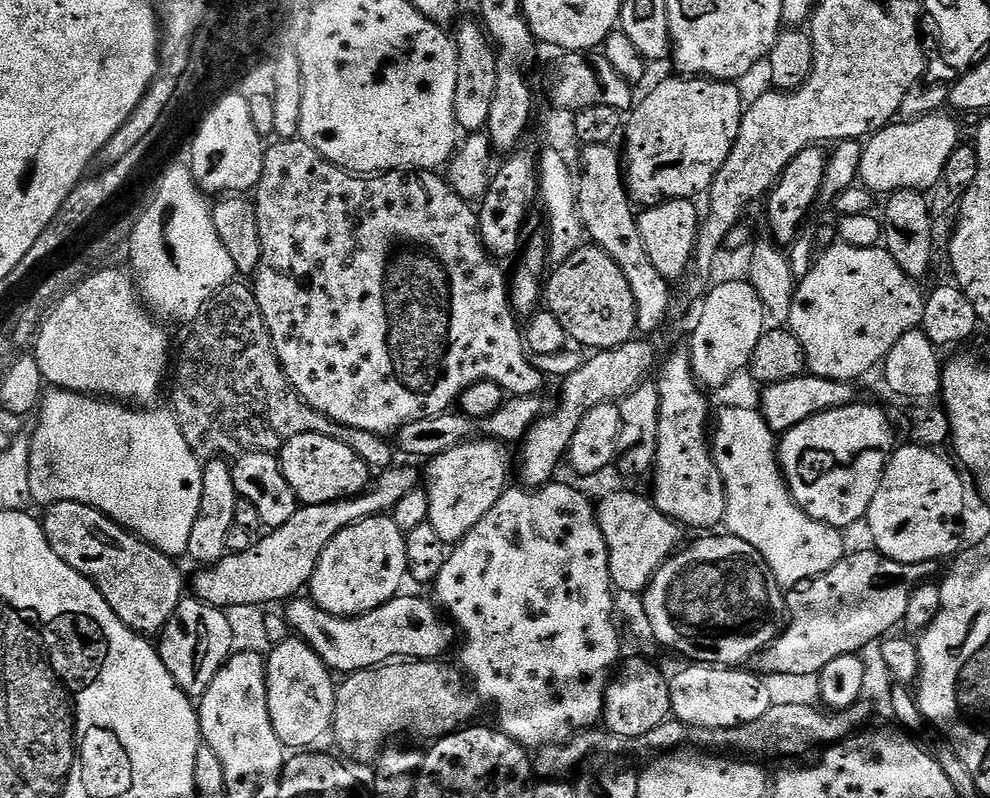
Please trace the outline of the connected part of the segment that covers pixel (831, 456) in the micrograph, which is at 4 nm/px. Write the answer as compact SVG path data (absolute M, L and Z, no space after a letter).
M853 402L812 416L783 433L778 440L778 459L796 505L810 514L810 518L841 530L848 530L851 524L856 524L859 520L861 523L867 517L870 502L874 502L874 494L878 494L884 468L897 443L887 414L876 404L860 403Z

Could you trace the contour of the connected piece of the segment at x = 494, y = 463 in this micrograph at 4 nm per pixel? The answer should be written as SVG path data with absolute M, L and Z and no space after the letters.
M469 438L427 461L428 524L434 526L442 542L449 546L459 544L460 539L482 520L509 483L508 464L500 449L503 447L491 438L476 439Z

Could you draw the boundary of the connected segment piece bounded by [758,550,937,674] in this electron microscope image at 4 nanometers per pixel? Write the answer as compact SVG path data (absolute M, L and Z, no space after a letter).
M869 550L869 552L856 552L853 554L846 554L842 559L830 566L830 570L823 572L821 576L814 577L813 580L806 580L799 585L795 590L789 591L786 596L786 627L781 631L780 635L760 653L758 663L765 668L765 673L772 674L812 674L819 673L826 666L826 662L834 662L834 658L842 658L842 654L850 654L851 652L860 654L868 642L875 640L883 641L885 637L893 631L891 630L895 624L899 625L903 621L906 614L906 605L910 602L910 594L919 586L925 583L936 572L937 565L930 564L907 564L906 562L894 562L894 558L886 558L881 552Z

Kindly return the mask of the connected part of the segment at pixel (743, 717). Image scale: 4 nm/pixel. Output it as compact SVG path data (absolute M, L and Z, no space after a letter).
M692 662L669 679L672 716L691 728L733 728L754 718L762 718L772 708L767 682L763 675L744 672L740 666L717 666Z

